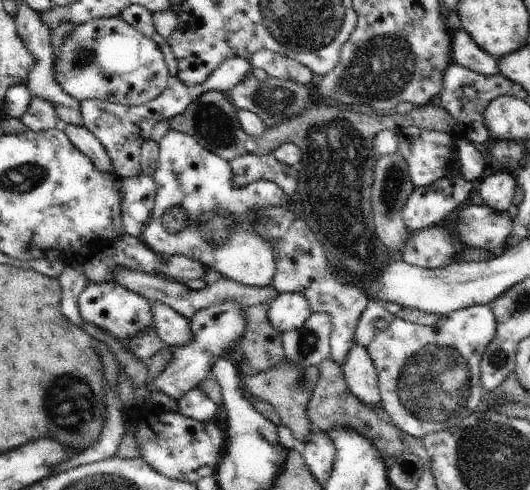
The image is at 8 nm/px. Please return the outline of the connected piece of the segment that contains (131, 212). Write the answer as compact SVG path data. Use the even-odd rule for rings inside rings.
M143 173L119 178L123 182L123 225L125 233L141 237L152 216L157 186L154 178Z

